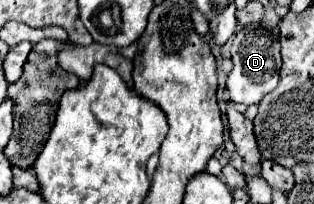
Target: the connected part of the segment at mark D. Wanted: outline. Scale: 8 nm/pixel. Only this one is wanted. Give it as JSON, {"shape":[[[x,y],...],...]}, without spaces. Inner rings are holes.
{"shape":[[[250,25],[240,29],[232,41],[232,63],[234,69],[226,81],[230,101],[242,105],[256,105],[264,95],[274,91],[278,85],[282,57],[280,57],[280,43],[276,35],[262,29],[260,25]]]}

